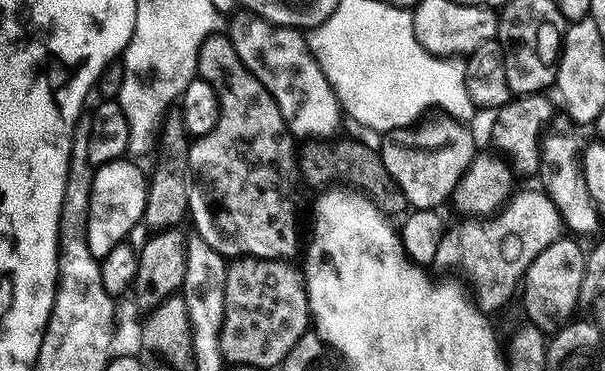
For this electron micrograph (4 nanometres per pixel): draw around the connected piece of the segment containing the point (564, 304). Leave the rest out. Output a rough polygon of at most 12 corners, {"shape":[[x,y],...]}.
{"shape":[[566,236],[524,272],[528,323],[545,334],[579,304],[586,251]]}

